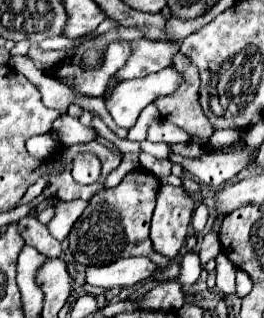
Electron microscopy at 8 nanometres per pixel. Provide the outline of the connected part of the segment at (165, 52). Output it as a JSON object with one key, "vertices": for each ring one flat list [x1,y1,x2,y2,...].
{"vertices":[[135,40,135,50,127,64,115,72,115,78,129,80,141,78,151,72,159,72,173,64,173,56,179,52,179,42,173,40]]}

